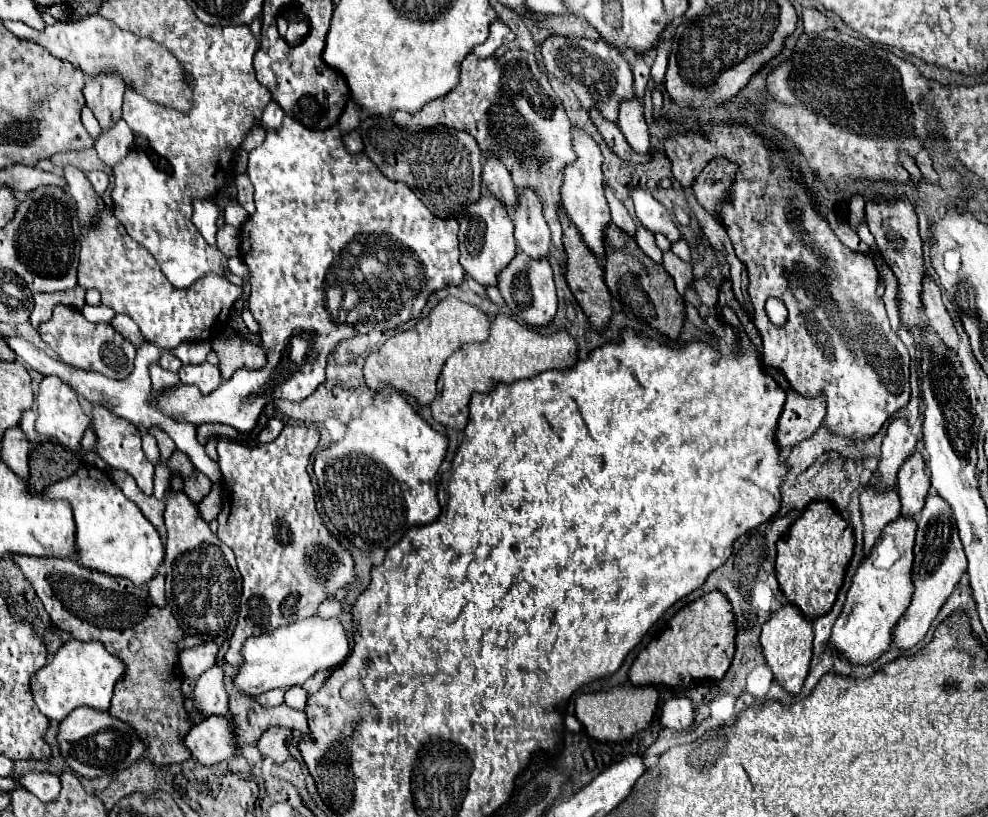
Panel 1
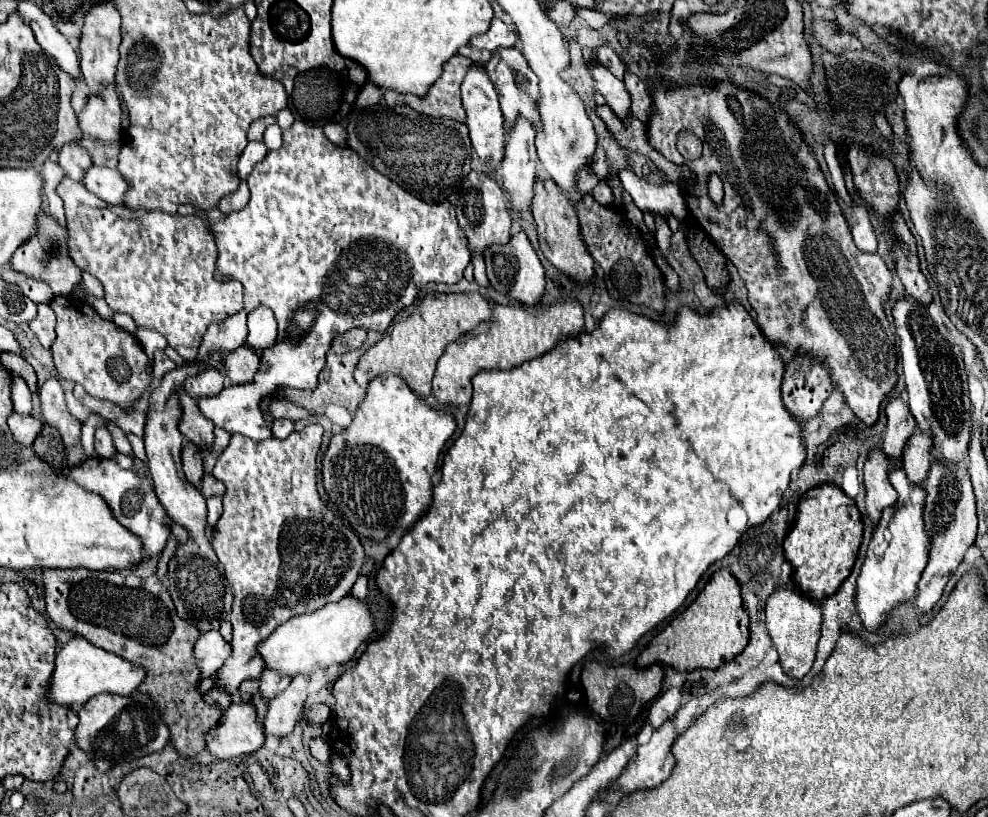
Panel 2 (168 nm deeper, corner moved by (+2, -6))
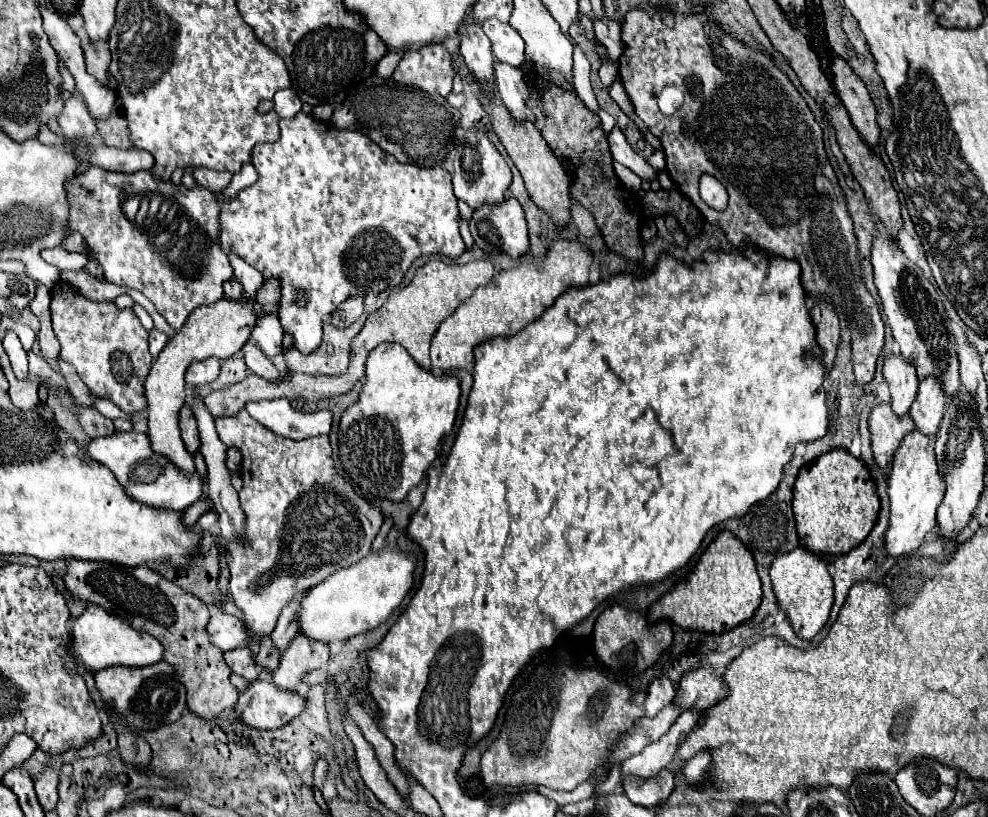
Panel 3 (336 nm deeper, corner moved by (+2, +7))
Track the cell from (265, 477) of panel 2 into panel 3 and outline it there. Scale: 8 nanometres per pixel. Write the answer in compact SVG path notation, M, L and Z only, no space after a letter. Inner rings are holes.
M244 410L236 416L216 420L216 430L226 446L236 446L242 454L242 480L244 486L238 492L240 506L246 514L244 534L228 540L226 548L230 552L230 594L234 604L242 610L246 646L252 646L254 636L262 640L270 636L282 608L296 596L304 594L312 586L328 580L336 570L348 568L370 554L370 544L374 542L380 526L382 514L378 508L370 506L360 492L356 492L334 468L332 448L328 436L312 436L306 440L290 440L276 436L262 424L256 424Z

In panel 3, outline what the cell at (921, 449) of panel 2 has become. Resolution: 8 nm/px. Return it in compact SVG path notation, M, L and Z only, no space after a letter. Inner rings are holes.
M936 378L922 380L918 396L908 412L908 416L914 420L916 430L924 436L936 436L944 414L944 404L944 392L940 392L940 384L936 384Z

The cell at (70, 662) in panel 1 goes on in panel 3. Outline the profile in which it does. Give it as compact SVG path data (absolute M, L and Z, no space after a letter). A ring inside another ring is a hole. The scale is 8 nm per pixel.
M88 606L84 614L74 622L68 640L68 654L76 660L76 666L92 674L110 666L152 666L162 660L162 650L164 648L162 644L158 644L156 638L140 636L140 632L132 630L124 620L120 620L118 616L108 616L108 612L102 612L102 608L96 606Z

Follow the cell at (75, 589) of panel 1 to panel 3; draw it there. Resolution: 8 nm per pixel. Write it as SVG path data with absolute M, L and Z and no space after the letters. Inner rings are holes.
M70 558L66 560L64 586L70 596L100 606L108 614L128 620L134 630L146 632L160 640L160 644L166 648L162 660L174 666L178 682L186 688L186 704L190 712L210 722L226 708L236 704L238 690L230 684L232 670L224 664L222 652L216 652L216 648L208 644L208 634L204 632L210 614L202 600L184 592L146 564L132 568L110 562L84 562Z

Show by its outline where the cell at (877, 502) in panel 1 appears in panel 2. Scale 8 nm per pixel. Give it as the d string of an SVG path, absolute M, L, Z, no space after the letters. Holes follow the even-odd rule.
M880 447L868 451L864 463L864 485L866 485L866 511L876 525L882 509L892 507L898 499L896 491L888 481L888 473L902 467L902 457L888 457Z

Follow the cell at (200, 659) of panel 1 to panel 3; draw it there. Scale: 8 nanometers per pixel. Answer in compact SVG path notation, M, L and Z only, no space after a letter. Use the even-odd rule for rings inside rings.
M216 612L208 620L206 630L210 636L210 644L222 652L230 652L234 648L244 646L244 628L240 624L240 618L236 618L236 616Z

